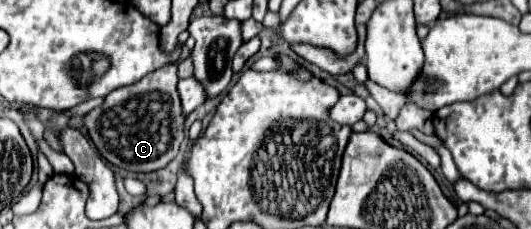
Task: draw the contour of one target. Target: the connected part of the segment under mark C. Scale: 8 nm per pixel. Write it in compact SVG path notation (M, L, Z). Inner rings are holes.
M167 65L133 85L111 91L101 107L85 117L85 127L99 153L125 171L149 173L167 167L185 139L185 113L177 93L177 69Z

